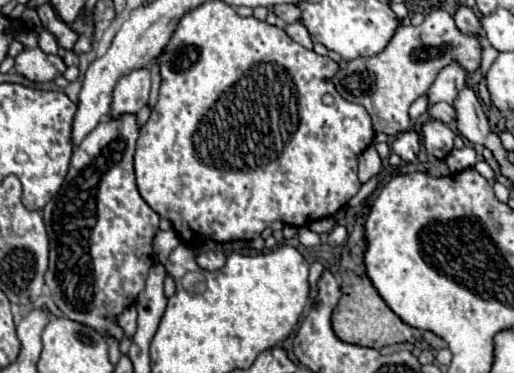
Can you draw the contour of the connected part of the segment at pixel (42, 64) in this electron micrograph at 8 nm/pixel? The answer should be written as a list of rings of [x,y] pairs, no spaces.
[[[18,32],[16,38],[24,44],[24,52],[16,56],[16,72],[32,82],[50,82],[64,74],[66,66],[60,56],[44,54],[38,48],[38,36],[34,32]]]

